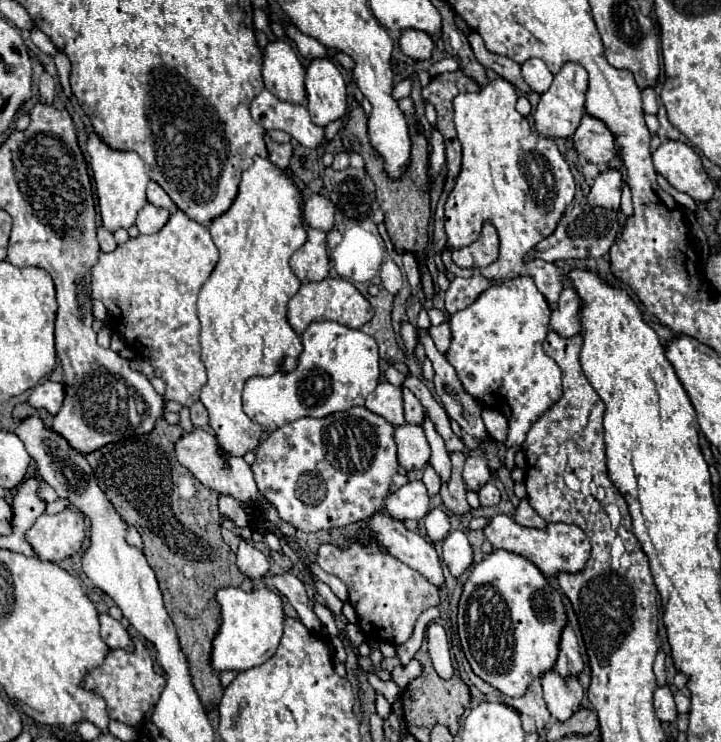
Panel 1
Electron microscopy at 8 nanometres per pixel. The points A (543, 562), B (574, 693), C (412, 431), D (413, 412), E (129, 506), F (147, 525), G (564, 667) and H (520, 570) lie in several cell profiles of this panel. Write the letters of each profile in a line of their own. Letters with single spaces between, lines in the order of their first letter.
A
B
C
D
E F
G
H

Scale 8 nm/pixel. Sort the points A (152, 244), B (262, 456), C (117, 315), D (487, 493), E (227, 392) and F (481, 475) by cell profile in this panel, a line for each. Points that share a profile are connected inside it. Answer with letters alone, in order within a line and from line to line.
A C
B
D
E
F

